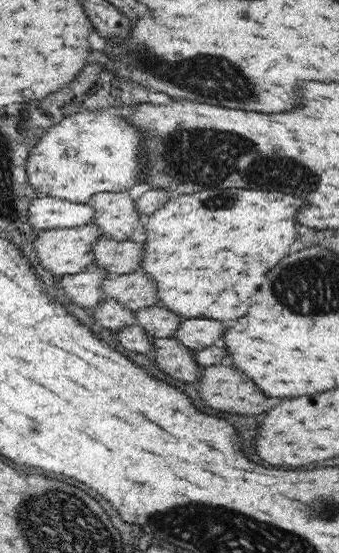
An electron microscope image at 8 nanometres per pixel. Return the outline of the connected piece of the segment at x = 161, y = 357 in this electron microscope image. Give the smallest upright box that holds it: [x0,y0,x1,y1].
[148,337,201,383]

